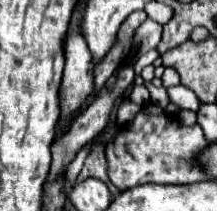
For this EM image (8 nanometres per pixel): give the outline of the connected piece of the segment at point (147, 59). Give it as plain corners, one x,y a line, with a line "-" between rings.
152,49
149,52
141,55
134,64
134,72
136,75
140,75
143,68
152,64
158,57
160,57
157,49

